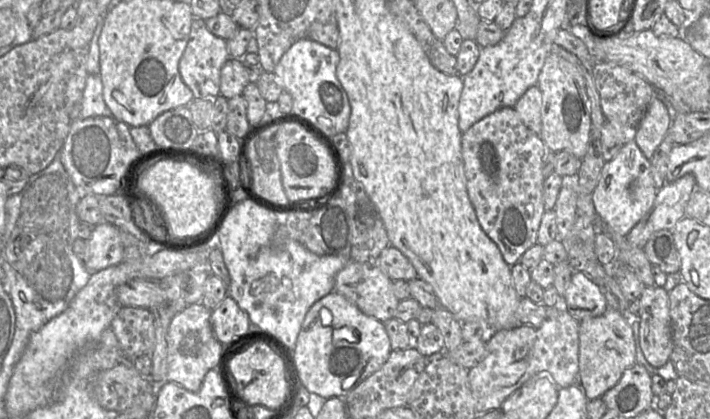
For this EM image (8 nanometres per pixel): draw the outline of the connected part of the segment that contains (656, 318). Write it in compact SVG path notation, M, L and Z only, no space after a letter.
M645 287L640 296L640 346L647 362L662 367L673 350L669 292L663 287Z

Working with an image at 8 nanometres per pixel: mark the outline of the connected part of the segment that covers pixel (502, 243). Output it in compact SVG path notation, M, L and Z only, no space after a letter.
M513 107L485 116L462 133L469 199L483 231L498 246L509 266L537 243L545 212L543 199L544 156L547 148L540 135L530 130Z

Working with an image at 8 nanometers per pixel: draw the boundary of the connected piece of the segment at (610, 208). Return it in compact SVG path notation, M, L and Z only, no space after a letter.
M635 140L625 143L617 155L602 168L598 184L592 193L597 217L606 233L627 236L654 204L657 189L651 173L651 163Z

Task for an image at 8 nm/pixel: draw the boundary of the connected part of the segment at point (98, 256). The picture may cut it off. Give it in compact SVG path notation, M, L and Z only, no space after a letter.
M102 221L93 226L92 233L86 241L83 264L90 272L96 272L117 265L124 260L120 239L120 230Z

